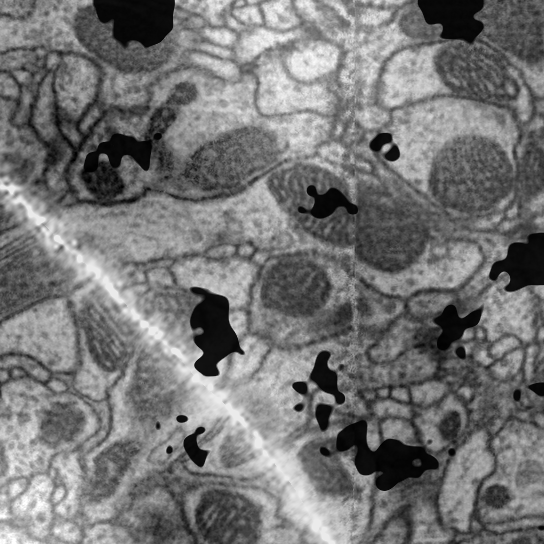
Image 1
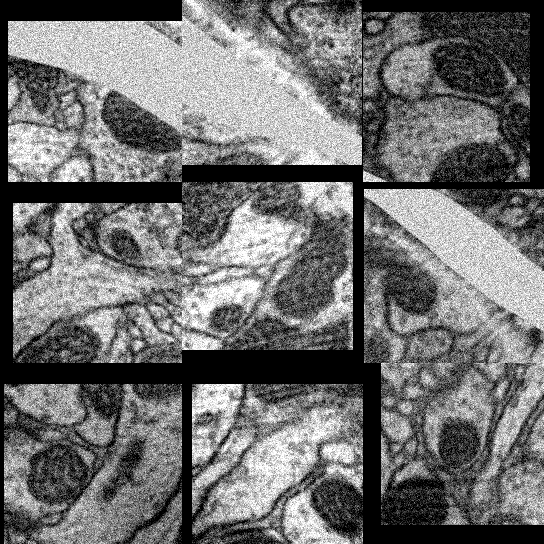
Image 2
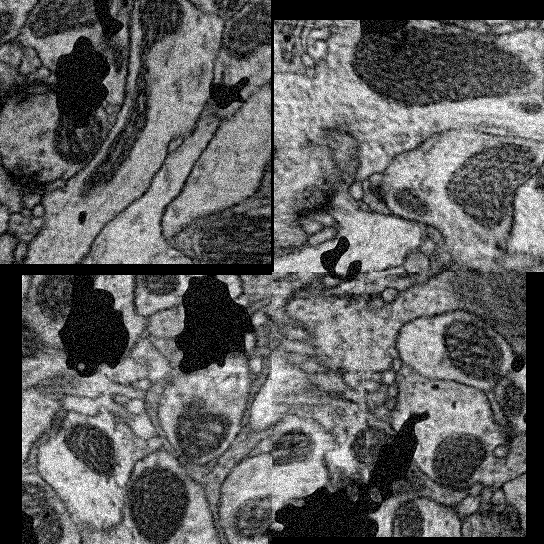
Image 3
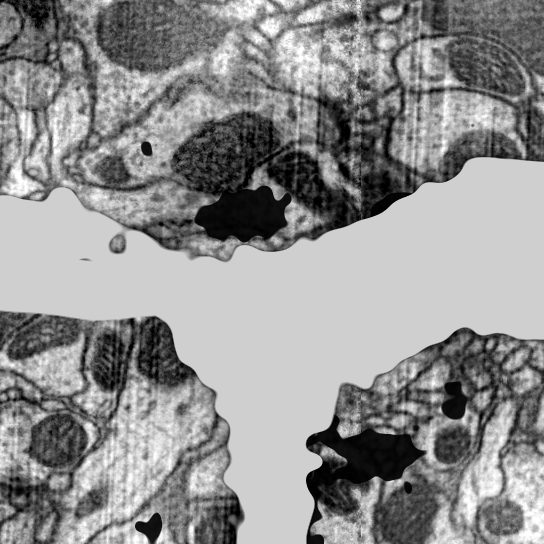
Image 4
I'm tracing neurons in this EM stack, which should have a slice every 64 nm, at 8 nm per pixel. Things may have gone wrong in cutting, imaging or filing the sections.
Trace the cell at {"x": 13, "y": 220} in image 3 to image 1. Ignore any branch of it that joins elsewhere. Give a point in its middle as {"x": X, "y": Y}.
{"x": 64, "y": 531}

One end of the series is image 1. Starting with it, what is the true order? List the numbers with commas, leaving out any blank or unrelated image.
1, 4, 2, 3

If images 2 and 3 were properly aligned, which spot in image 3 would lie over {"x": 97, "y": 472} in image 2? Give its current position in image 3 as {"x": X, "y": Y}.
{"x": 105, "y": 135}

